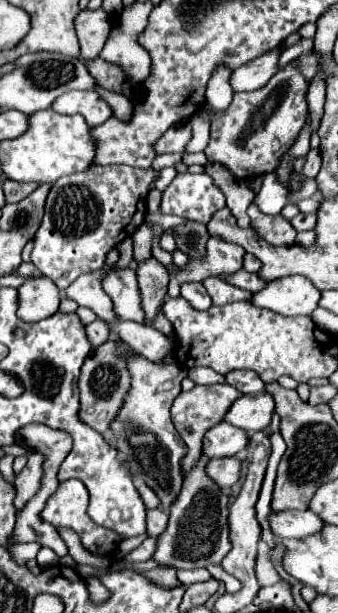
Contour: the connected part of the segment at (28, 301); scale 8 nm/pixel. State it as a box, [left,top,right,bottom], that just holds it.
[18,277,60,323]

